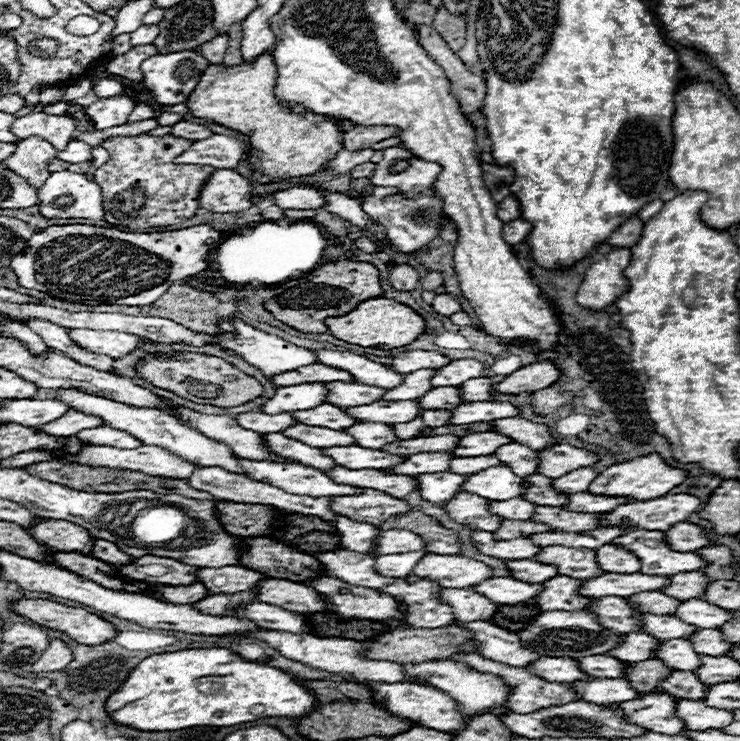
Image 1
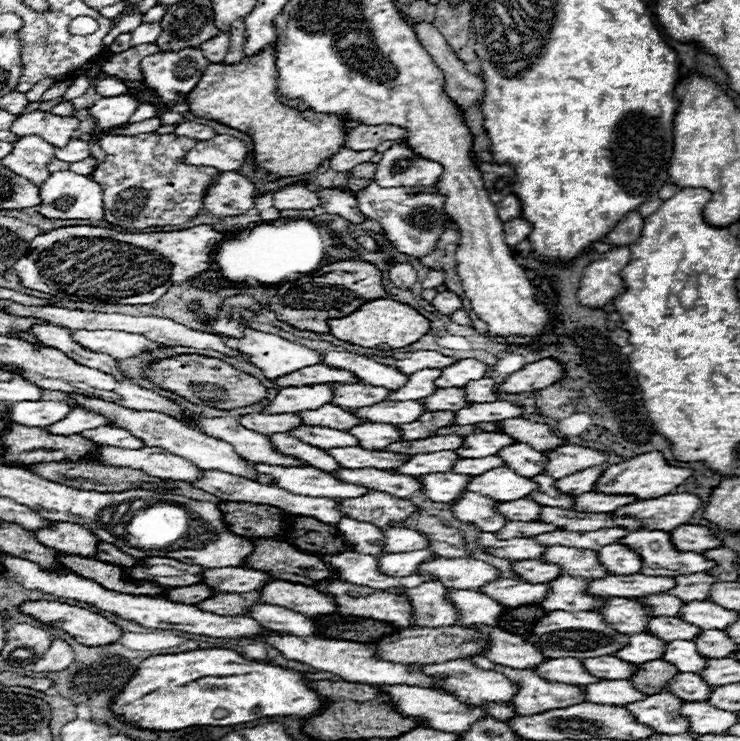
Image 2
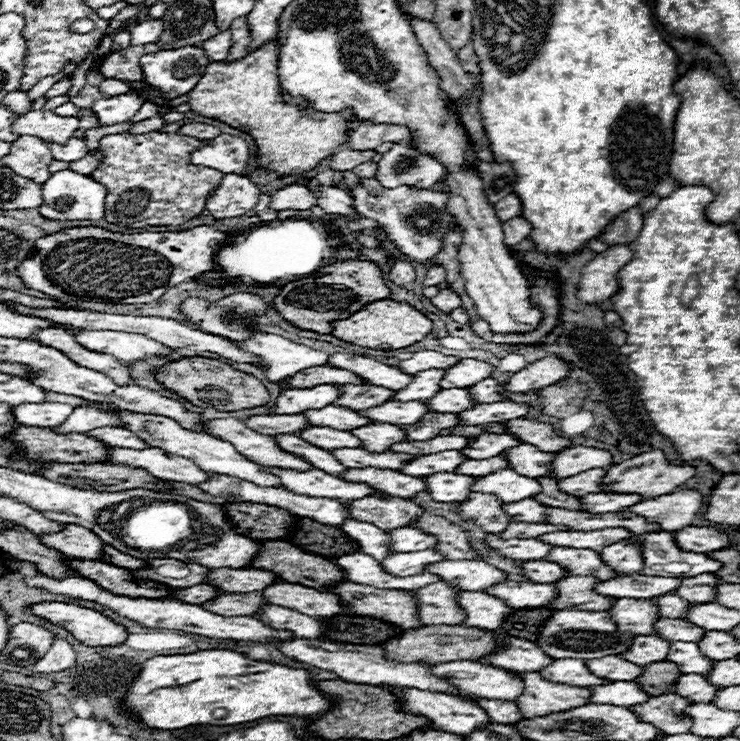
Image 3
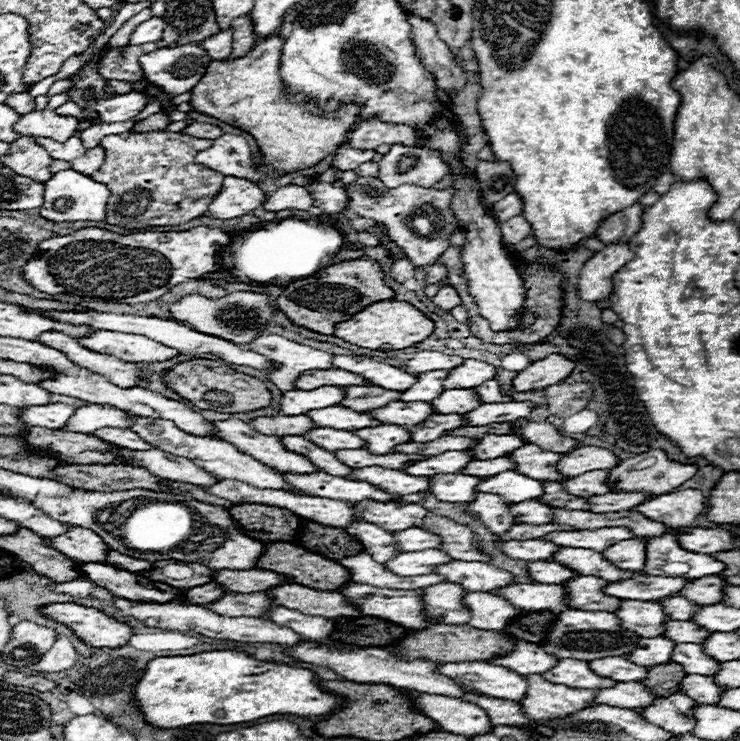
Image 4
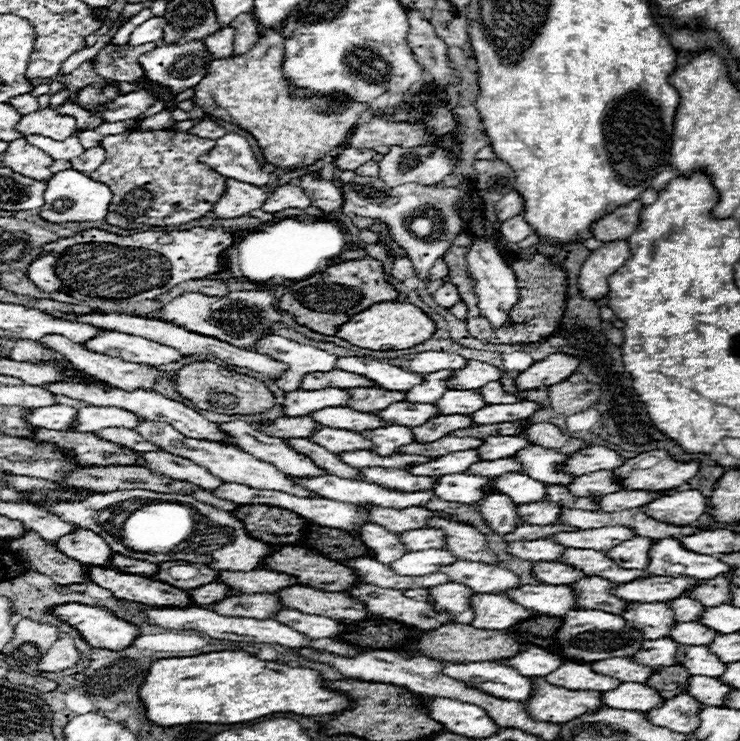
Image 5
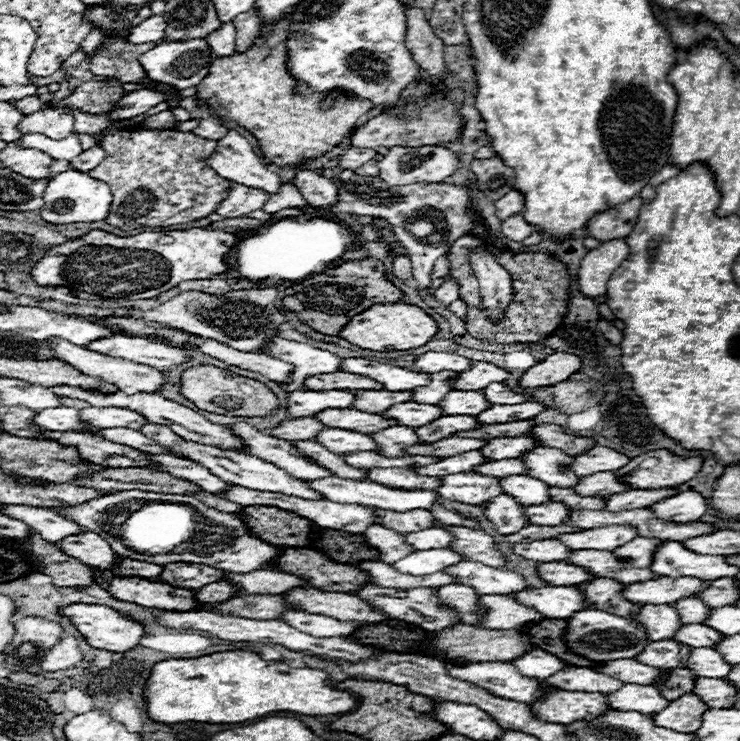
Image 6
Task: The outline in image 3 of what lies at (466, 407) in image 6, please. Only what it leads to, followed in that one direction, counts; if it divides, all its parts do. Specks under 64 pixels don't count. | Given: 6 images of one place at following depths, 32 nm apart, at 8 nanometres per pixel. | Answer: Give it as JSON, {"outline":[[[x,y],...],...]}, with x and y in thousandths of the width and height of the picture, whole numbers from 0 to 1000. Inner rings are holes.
{"outline":[[[595,526],[595,532],[589,532],[589,537],[584,537],[584,543],[578,543],[581,553],[586,556],[614,556],[622,559],[627,553],[635,553],[643,548],[643,543],[638,540],[632,526]]]}

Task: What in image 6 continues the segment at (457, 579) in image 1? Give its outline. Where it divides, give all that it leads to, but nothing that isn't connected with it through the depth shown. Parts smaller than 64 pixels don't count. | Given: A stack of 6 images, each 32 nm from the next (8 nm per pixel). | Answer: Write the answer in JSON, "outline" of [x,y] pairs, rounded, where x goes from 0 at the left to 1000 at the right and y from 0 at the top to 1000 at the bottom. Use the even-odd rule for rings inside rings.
{"outline":[[[627,756],[627,758],[619,758],[616,764],[608,764],[605,775],[616,775],[616,780],[627,780],[627,788],[643,791],[649,802],[695,804],[697,799],[705,799],[708,794],[714,794],[705,775],[697,775],[692,769],[665,767],[638,756]]]}

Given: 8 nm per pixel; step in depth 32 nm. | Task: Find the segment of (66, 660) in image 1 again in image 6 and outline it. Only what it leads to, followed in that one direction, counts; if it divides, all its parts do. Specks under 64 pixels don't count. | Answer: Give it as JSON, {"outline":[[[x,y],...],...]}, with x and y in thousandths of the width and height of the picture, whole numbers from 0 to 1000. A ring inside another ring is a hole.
{"outline":[[[86,858],[59,888],[59,893],[54,896],[57,904],[62,907],[76,907],[76,904],[89,904],[103,899],[111,891],[111,880],[105,874],[103,861],[97,858]]]}

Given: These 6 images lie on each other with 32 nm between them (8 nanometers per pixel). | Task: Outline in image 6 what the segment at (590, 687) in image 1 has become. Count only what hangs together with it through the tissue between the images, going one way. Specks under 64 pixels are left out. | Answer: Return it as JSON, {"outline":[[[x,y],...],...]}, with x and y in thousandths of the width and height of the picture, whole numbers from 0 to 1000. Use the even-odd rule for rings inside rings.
{"outline":[[[846,923],[832,937],[819,939],[822,947],[827,947],[830,958],[859,958],[865,964],[889,964],[895,961],[905,947],[892,937],[884,926],[868,926],[868,923]]]}

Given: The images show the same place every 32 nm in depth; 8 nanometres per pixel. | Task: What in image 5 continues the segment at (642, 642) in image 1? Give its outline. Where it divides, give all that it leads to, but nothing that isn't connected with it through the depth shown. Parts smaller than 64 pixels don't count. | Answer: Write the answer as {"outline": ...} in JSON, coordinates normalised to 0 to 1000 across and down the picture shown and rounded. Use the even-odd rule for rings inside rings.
{"outline":[[[903,861],[870,864],[868,877],[862,883],[857,883],[854,891],[868,893],[870,899],[881,899],[881,901],[914,899],[914,896],[919,896],[914,891],[914,880],[916,880],[916,869],[911,864],[903,864]]]}

